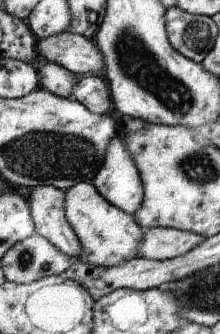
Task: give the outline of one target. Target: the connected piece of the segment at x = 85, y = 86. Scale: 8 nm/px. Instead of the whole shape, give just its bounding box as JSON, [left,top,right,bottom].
[73,74,113,114]

